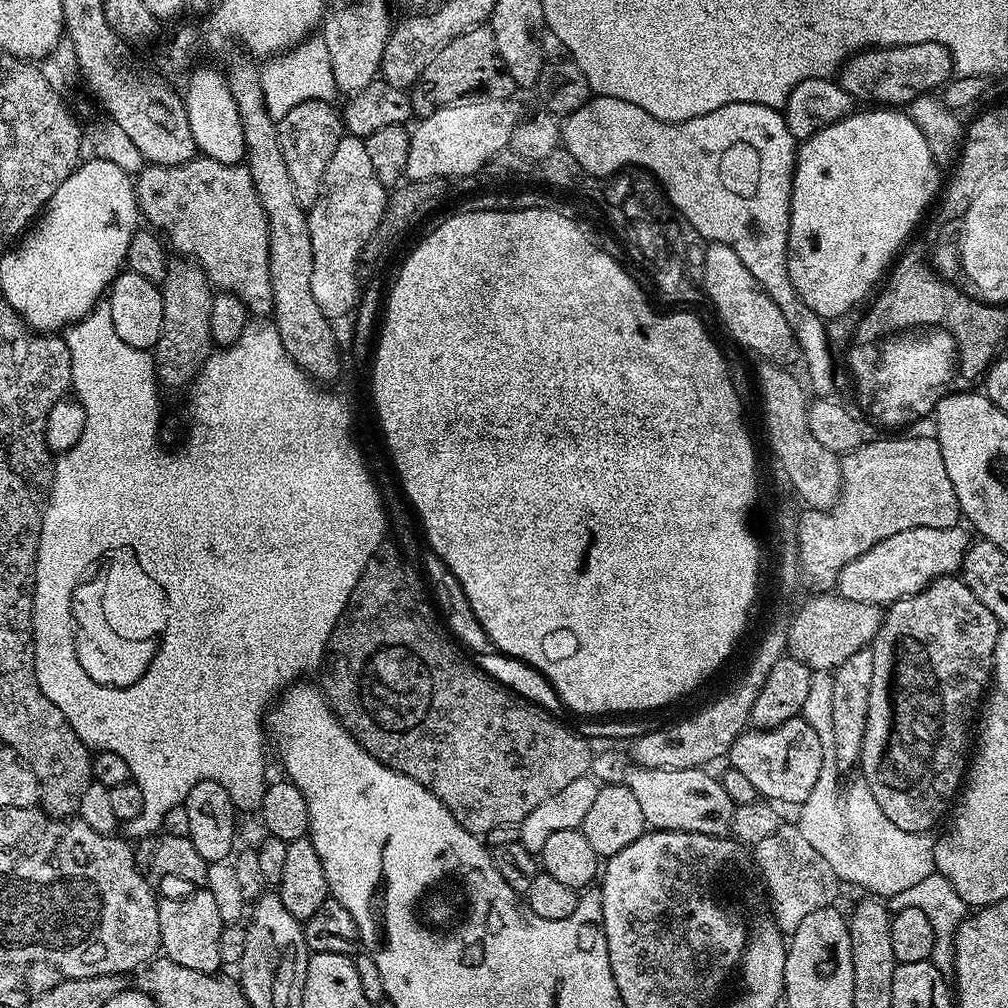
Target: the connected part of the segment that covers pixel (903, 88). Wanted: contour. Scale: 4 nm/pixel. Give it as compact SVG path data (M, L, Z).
M918 42L893 48L865 48L848 57L838 69L838 83L844 87L846 94L853 96L855 92L865 92L866 101L876 106L906 106L914 98L943 89L953 76L950 52L938 42Z

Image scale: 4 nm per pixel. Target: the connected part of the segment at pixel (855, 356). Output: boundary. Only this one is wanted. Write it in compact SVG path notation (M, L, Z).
M909 330L899 334L890 336L881 336L878 340L867 340L861 344L853 343L852 349L848 352L848 372L852 375L852 384L856 387L856 400L860 403L860 408L868 416L873 416L878 423L884 428L896 428L892 430L904 430L907 424L912 424L915 420L920 420L923 416L931 417L936 410L936 403L942 397L948 395L950 389L953 387L952 379L957 379L958 376L958 357L956 355L956 343L954 338L950 338L948 332L939 330Z

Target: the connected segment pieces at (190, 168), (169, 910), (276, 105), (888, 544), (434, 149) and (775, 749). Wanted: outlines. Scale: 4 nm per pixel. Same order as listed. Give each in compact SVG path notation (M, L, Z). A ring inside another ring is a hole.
M198 154L192 160L174 166L148 164L141 170L140 177L135 177L134 183L141 217L153 224L149 225L167 241L173 253L195 262L208 275L208 282L213 289L231 292L248 307L253 317L264 318L271 313L268 219L247 166L243 163L214 162L214 158Z
M192 890L189 896L180 896L177 900L161 899L158 903L158 930L160 947L167 959L186 966L189 970L202 970L213 974L221 971L218 956L218 938L222 938L225 923L218 906L214 903L214 894L206 890Z
M309 35L287 52L271 57L265 64L268 65L260 68L260 85L266 98L266 110L277 122L286 114L290 114L294 106L302 106L302 102L332 102L337 99L334 70L330 70L330 54L326 50L326 42L319 35Z
M964 526L954 528L915 528L890 534L882 542L870 546L866 554L854 558L840 572L836 580L838 595L850 602L866 602L887 606L895 600L920 592L939 576L950 576L961 571L964 556L970 543L969 529Z
M465 98L454 104L442 106L434 114L423 117L420 125L410 132L410 154L406 154L405 177L408 180L426 178L453 178L452 176L472 176L480 167L487 165L502 149L508 147L510 134L514 134L518 123L515 103L512 100L490 100L487 98Z
M802 718L782 722L782 726L746 730L728 751L727 763L754 785L754 790L769 802L802 805L814 790L818 774L826 771L825 741Z

